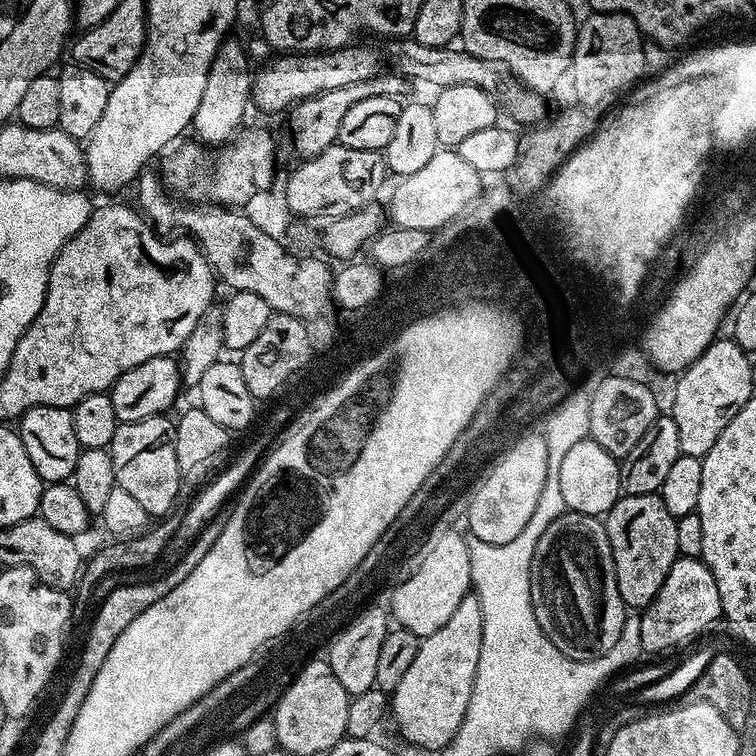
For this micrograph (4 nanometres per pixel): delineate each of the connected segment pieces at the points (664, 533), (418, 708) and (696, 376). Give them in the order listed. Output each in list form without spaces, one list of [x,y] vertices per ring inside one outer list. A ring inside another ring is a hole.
[[[621,495],[614,507],[606,513],[608,541],[618,578],[618,594],[625,609],[643,610],[658,594],[670,566],[680,556],[678,550],[677,517],[666,510],[659,495]]]
[[[469,594],[458,602],[458,610],[450,614],[446,626],[421,639],[414,662],[410,662],[406,674],[402,674],[402,682],[390,694],[390,720],[396,723],[406,743],[416,748],[443,750],[458,734],[474,690],[483,629],[482,602],[475,594]]]
[[[717,338],[705,352],[697,355],[691,366],[679,373],[670,415],[678,426],[678,446],[683,455],[703,458],[734,414],[746,406],[754,394],[752,364],[748,360],[751,360],[749,353],[739,348],[735,340]]]

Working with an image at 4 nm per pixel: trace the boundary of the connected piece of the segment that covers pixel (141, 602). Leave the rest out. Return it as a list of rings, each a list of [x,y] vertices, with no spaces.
[[[224,514],[211,520],[198,534],[198,538],[190,546],[190,550],[186,550],[186,554],[182,554],[182,562],[178,562],[178,566],[174,566],[174,570],[170,574],[156,576],[151,578],[152,580],[144,580],[141,584],[117,583],[115,590],[103,597],[104,601],[101,602],[100,609],[97,610],[96,617],[93,618],[92,625],[88,628],[88,637],[84,640],[84,653],[80,656],[76,677],[73,678],[72,685],[69,686],[68,693],[65,694],[64,701],[61,702],[60,709],[56,712],[58,719],[71,722],[76,717],[76,711],[80,709],[80,704],[86,698],[102,662],[106,662],[106,654],[110,654],[114,642],[118,642],[122,630],[126,630],[126,626],[130,626],[130,622],[134,622],[134,618],[138,618],[138,614],[142,614],[142,610],[154,606],[154,602],[158,602],[163,596],[170,594],[170,590],[174,590],[174,586],[178,586],[178,582],[182,582],[182,578],[186,578],[186,574],[194,571],[194,566],[198,566],[198,562],[202,562],[202,558],[206,558],[210,546],[214,546],[214,542],[218,542],[218,534],[222,534],[222,530],[226,530],[227,521],[228,517]]]

